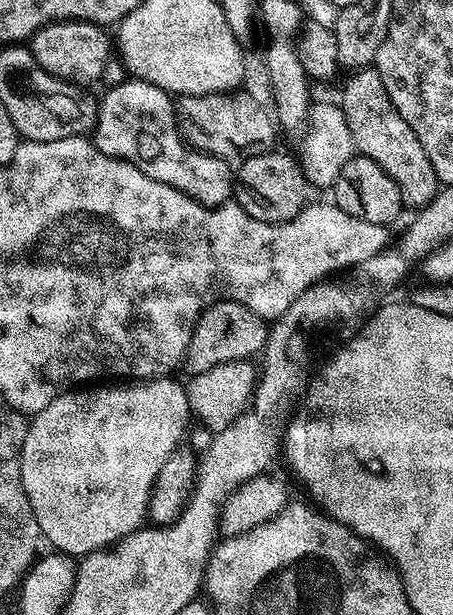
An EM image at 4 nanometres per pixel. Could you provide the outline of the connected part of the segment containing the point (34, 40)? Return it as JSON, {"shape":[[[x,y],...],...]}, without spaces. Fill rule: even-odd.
{"shape":[[[55,21],[52,25],[46,25],[36,31],[29,38],[31,54],[37,59],[40,69],[44,69],[49,75],[60,77],[62,81],[70,81],[73,85],[80,87],[91,87],[98,82],[105,71],[107,61],[113,57],[113,45],[107,42],[107,37],[100,26],[88,21]]]}

